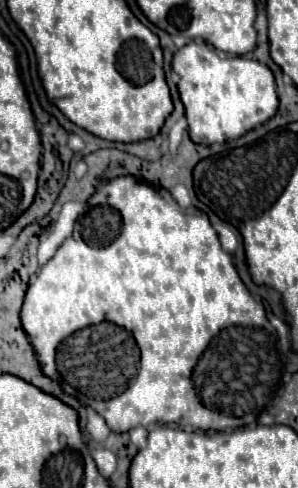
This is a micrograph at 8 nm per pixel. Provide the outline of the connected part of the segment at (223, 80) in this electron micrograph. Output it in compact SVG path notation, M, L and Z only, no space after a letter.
M190 41L182 49L174 53L172 59L172 69L180 75L178 81L178 95L184 103L186 109L186 121L188 121L188 135L194 143L222 143L226 139L238 139L250 129L254 129L260 123L266 123L278 109L278 97L276 97L276 83L272 71L254 61L254 59L244 59L244 57L226 57L220 55L212 49L208 49L206 43L196 43Z

